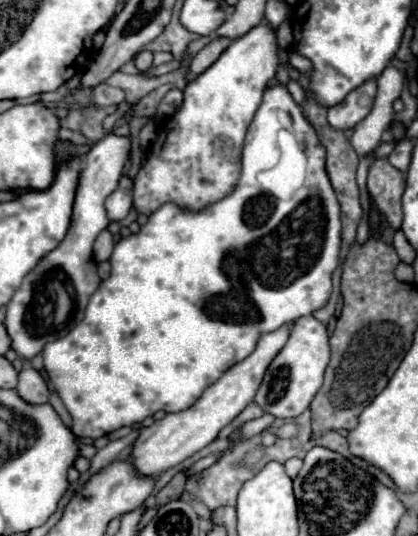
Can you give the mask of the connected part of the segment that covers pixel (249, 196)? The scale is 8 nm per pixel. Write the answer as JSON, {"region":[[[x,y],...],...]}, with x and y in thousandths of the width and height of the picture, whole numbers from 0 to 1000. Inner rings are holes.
{"region":[[[660,155],[656,162],[641,162],[632,174],[632,185],[593,237],[589,259],[584,259],[584,274],[579,274],[579,319],[574,319],[574,334],[565,341],[565,349],[555,353],[550,364],[541,364],[536,371],[478,390],[478,394],[450,394],[421,379],[392,379],[378,394],[368,394],[349,420],[335,424],[330,435],[316,435],[297,446],[287,446],[287,453],[273,461],[268,479],[263,479],[263,494],[268,494],[268,509],[258,521],[249,521],[239,528],[239,535],[225,543],[225,550],[215,554],[215,565],[206,573],[201,595],[153,629],[115,640],[100,655],[105,666],[105,688],[115,696],[115,703],[129,715],[134,733],[144,737],[153,759],[163,763],[163,771],[172,774],[172,804],[187,815],[220,815],[234,819],[244,812],[258,812],[297,793],[316,793],[316,789],[340,789],[349,778],[368,774],[373,767],[397,767],[397,771],[421,771],[421,767],[440,767],[450,759],[459,759],[474,741],[483,737],[483,729],[493,722],[502,722],[502,715],[512,715],[541,688],[550,688],[560,677],[589,670],[608,651],[612,640],[622,632],[622,625],[660,618],[665,610],[699,603],[713,591],[727,588],[746,588],[751,580],[770,576],[789,550],[794,550],[794,509],[799,502],[813,494],[813,457],[818,457],[818,416],[813,416],[813,379],[804,371],[804,360],[794,353],[794,341],[785,334],[780,323],[780,278],[761,259],[756,241],[746,237],[746,229],[732,222],[722,200],[699,185],[699,177],[684,166],[684,155]],[[684,241],[703,252],[703,259],[718,271],[718,282],[732,289],[732,312],[727,312],[727,334],[708,334],[708,315],[703,326],[675,326],[675,349],[665,349],[656,341],[646,345],[627,345],[622,326],[632,319],[651,319],[656,308],[665,308],[675,300],[675,278],[665,271],[665,248]]]}

